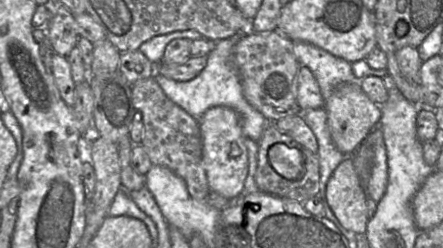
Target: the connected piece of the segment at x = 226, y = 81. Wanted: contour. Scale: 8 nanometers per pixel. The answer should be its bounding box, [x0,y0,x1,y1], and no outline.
[154,32,274,142]

